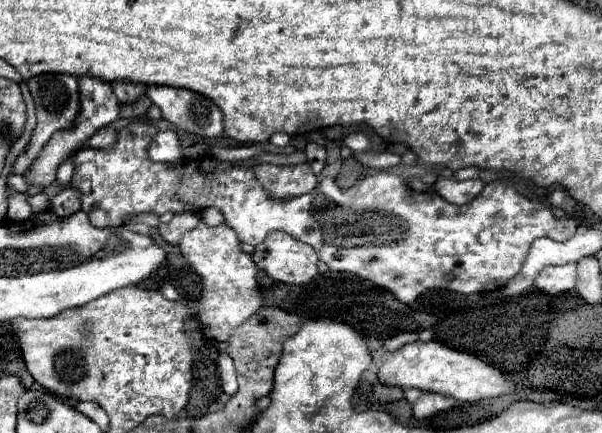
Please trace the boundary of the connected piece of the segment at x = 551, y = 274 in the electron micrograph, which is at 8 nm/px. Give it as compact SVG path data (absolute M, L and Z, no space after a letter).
M567 263L559 267L545 267L535 279L535 285L545 293L557 295L571 291L575 287L575 281L577 281L577 265Z

